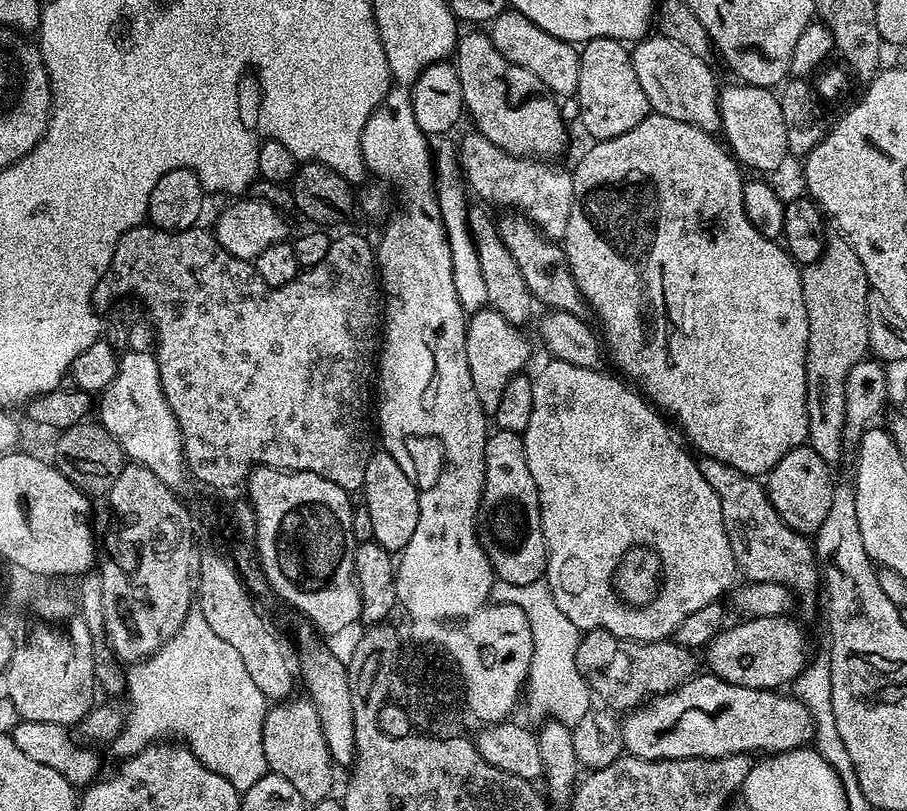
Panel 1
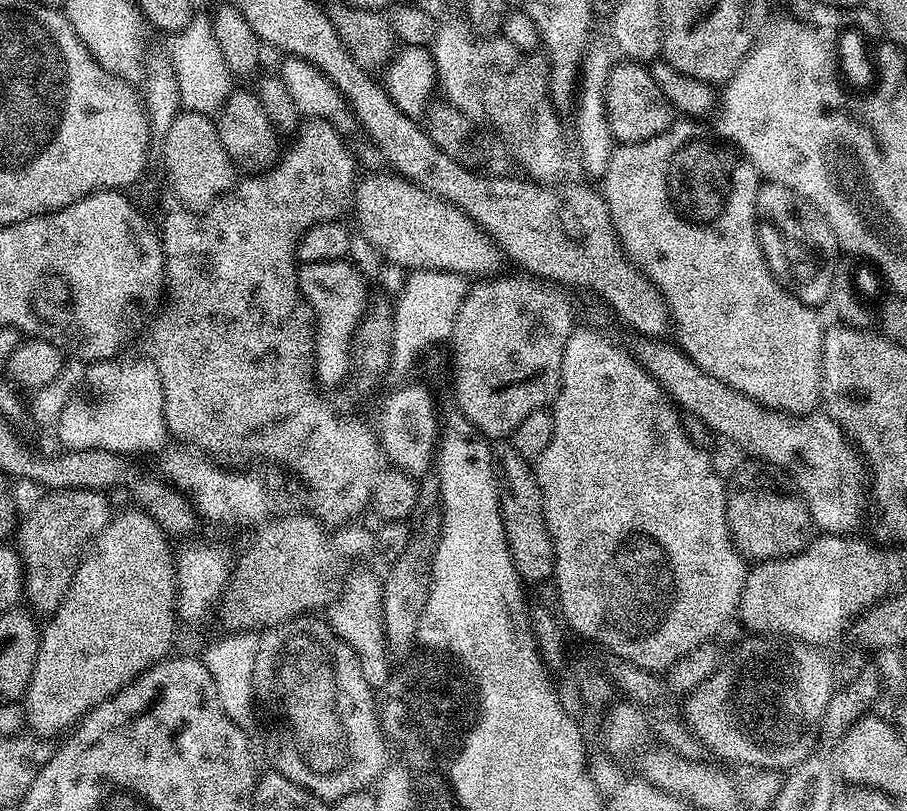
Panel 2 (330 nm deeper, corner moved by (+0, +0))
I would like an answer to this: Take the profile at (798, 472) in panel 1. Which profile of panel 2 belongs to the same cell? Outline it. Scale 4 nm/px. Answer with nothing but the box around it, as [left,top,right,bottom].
[726,458,814,562]

